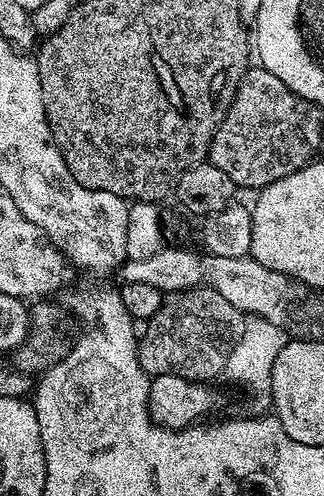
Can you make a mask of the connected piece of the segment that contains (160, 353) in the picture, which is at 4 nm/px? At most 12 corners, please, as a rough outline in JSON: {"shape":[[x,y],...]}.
{"shape":[[213,289],[169,293],[136,350],[152,377],[212,383],[245,314]]}

